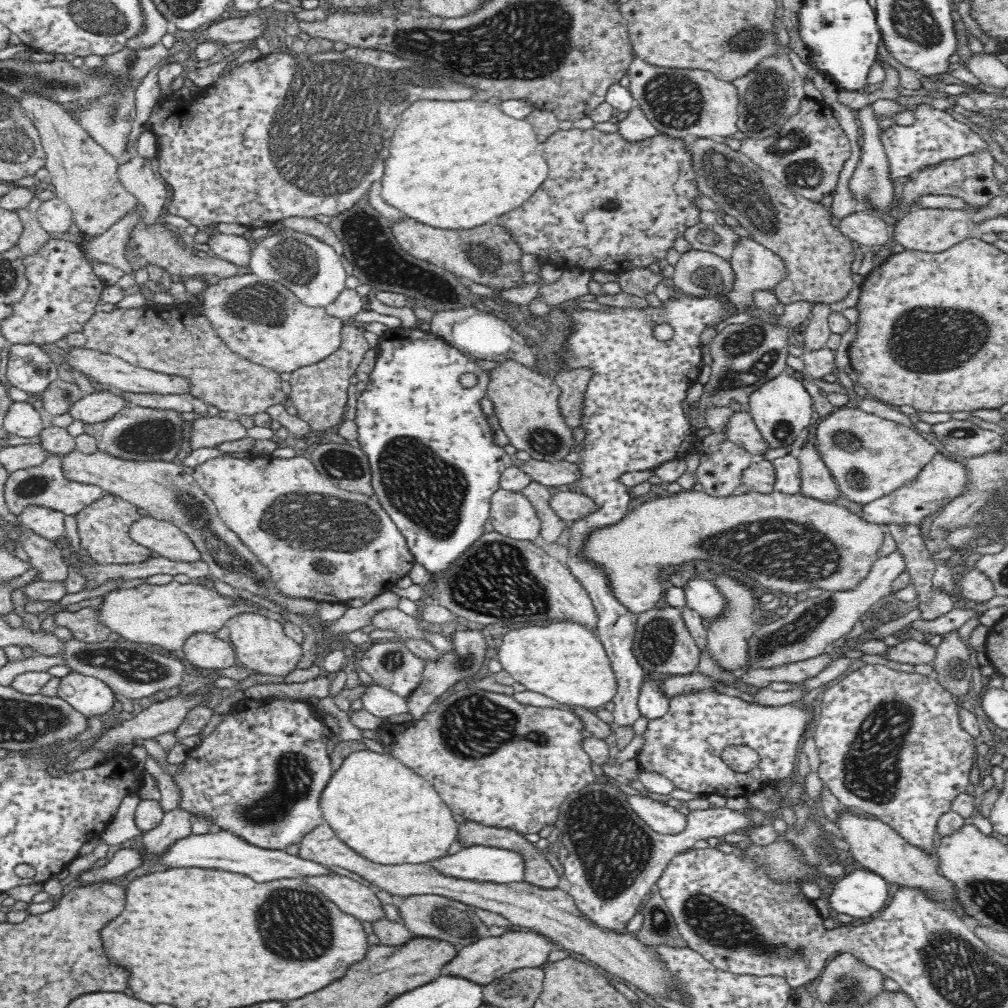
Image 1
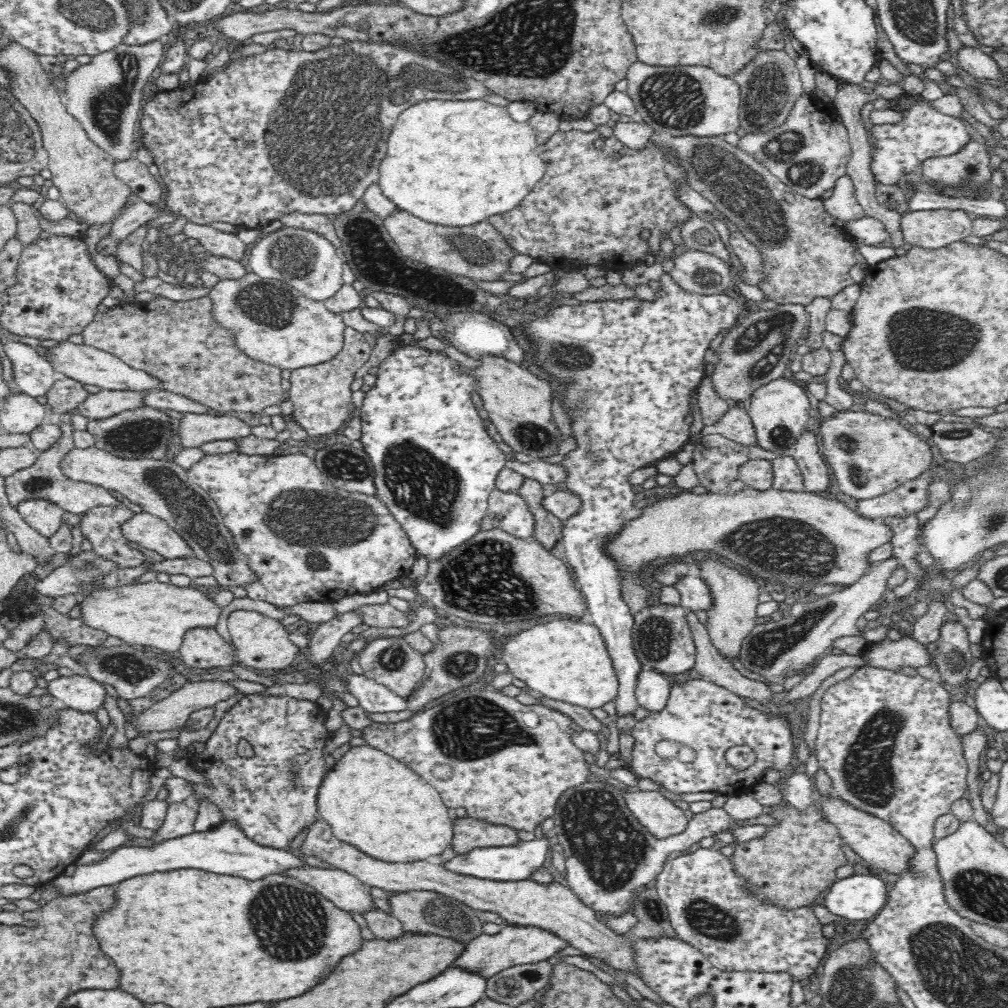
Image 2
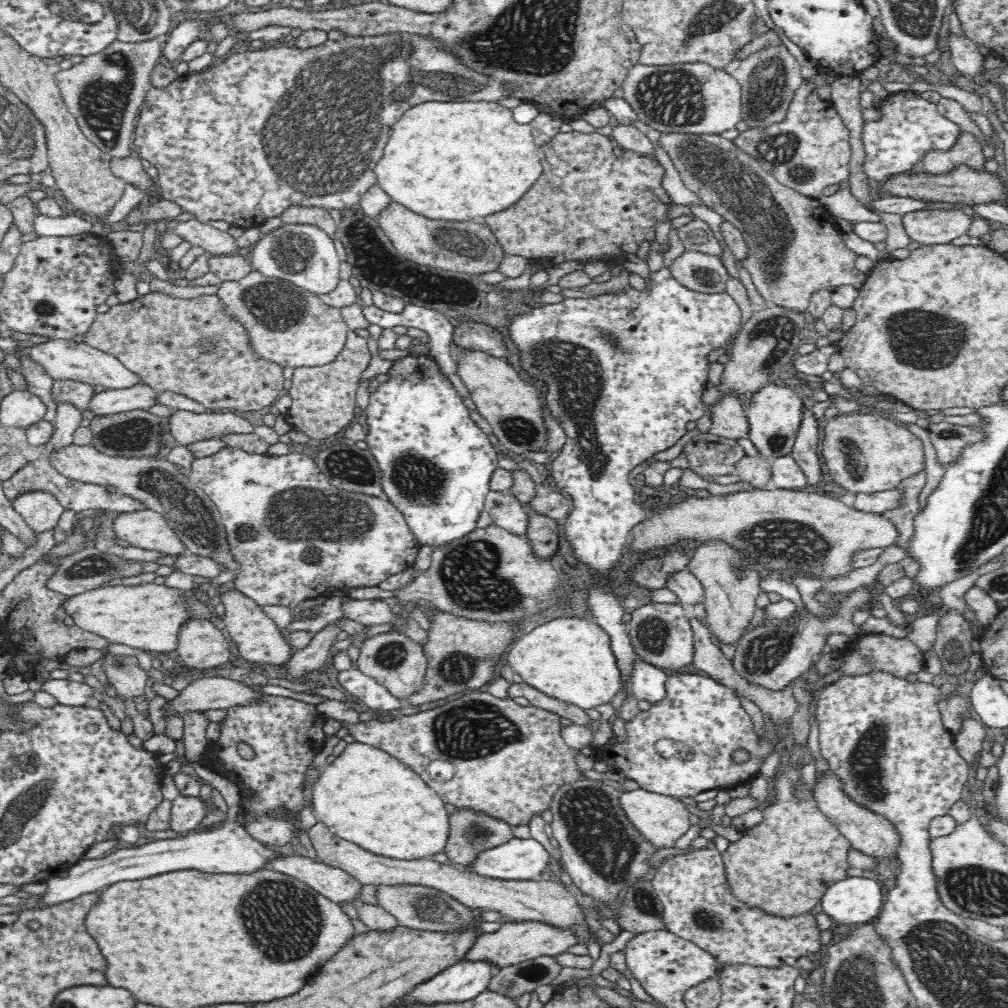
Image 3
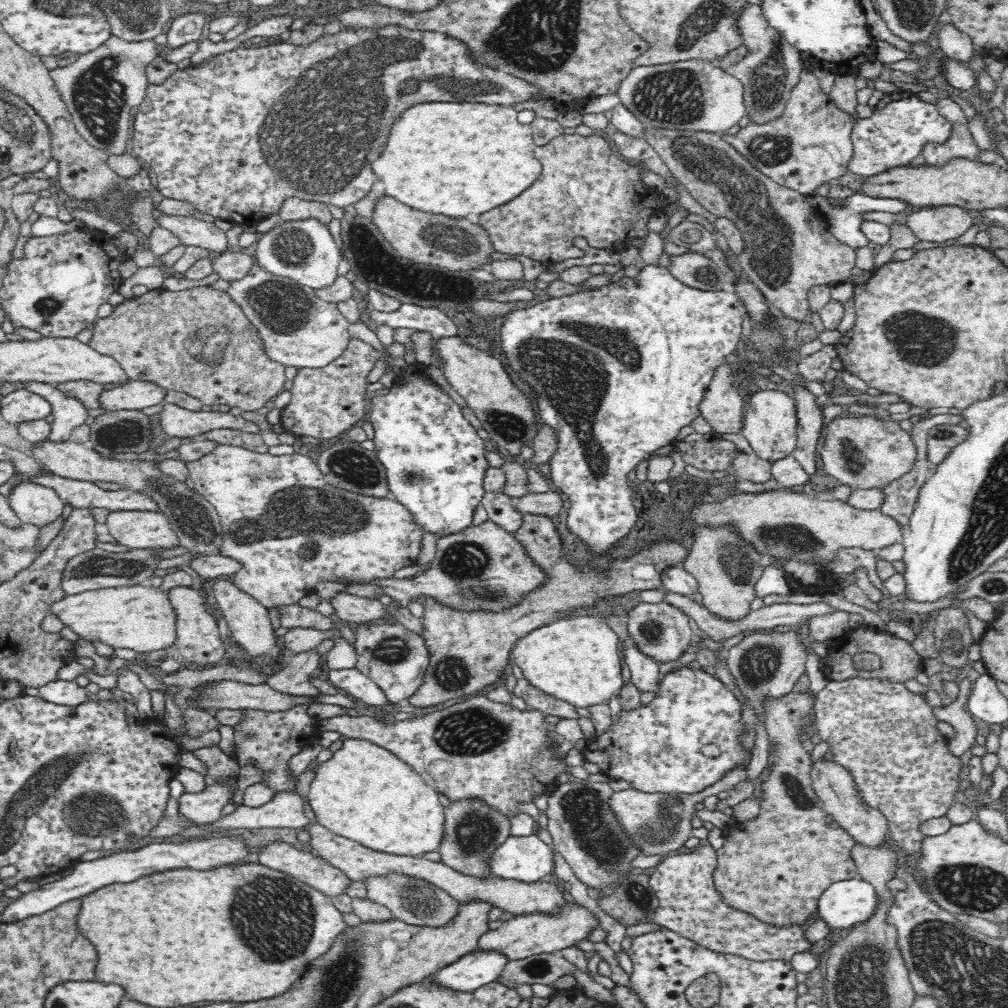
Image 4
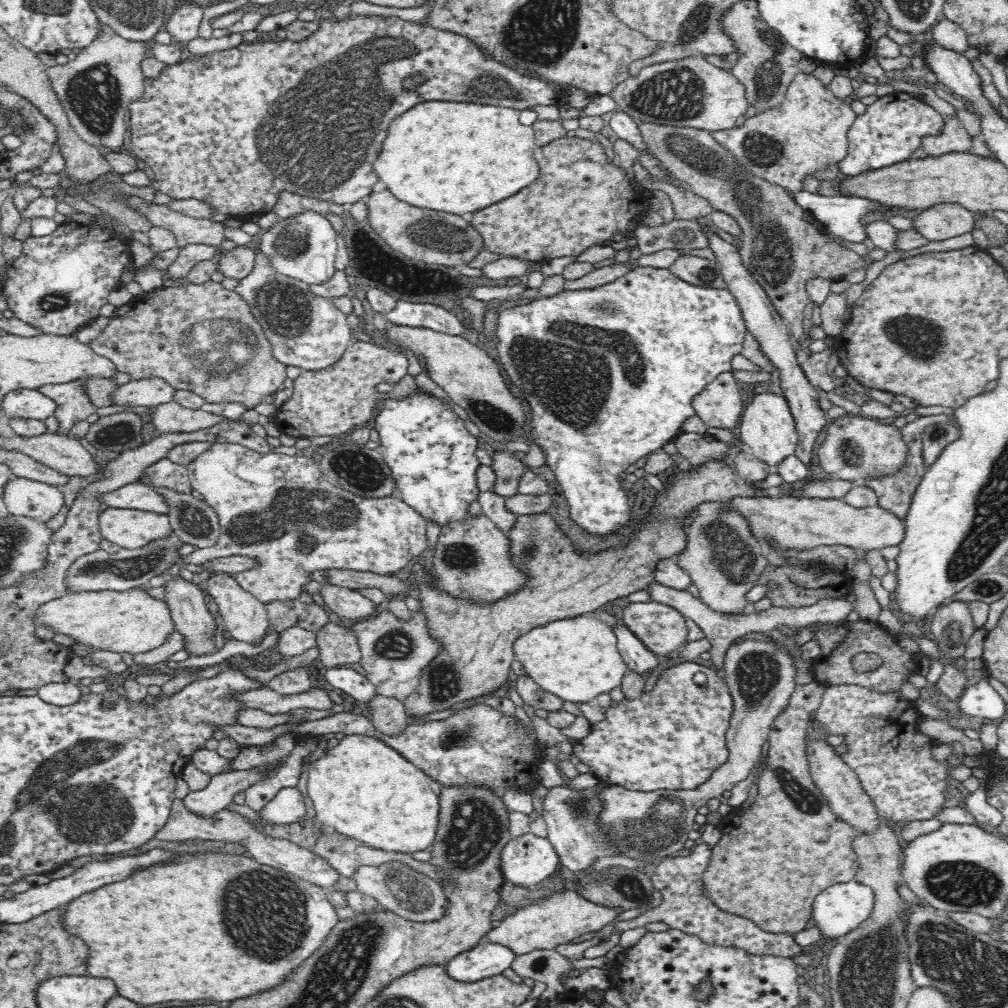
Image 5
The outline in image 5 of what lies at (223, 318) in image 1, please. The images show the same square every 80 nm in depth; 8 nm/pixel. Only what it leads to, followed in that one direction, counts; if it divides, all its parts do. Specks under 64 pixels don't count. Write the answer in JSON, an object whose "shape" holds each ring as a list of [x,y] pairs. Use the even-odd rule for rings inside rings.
{"shape":[[[256,253],[250,274],[236,284],[233,292],[247,304],[251,316],[263,330],[270,343],[271,356],[283,365],[322,370],[333,365],[354,340],[346,314],[334,306],[332,299],[318,297],[309,285],[272,270],[261,253]]]}

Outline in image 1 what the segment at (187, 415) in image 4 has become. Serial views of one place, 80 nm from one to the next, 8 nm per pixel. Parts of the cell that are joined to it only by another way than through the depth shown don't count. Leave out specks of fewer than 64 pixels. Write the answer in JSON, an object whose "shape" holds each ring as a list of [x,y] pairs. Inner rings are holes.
{"shape":[[[202,416],[190,422],[192,438],[190,446],[193,450],[198,448],[214,448],[226,442],[240,440],[247,436],[247,430],[237,420],[226,418]]]}

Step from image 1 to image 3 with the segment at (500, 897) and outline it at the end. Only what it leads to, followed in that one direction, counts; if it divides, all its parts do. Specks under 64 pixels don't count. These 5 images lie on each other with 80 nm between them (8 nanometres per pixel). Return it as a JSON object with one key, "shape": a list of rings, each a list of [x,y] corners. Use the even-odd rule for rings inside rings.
{"shape":[[[318,821],[308,830],[308,838],[316,851],[319,862],[341,868],[354,876],[363,885],[382,886],[426,886],[445,892],[470,909],[494,911],[506,916],[511,922],[541,922],[560,930],[571,930],[577,942],[590,946],[590,942],[604,946],[598,932],[590,928],[586,908],[576,900],[576,896],[568,888],[556,881],[534,879],[529,881],[498,881],[496,878],[482,877],[478,874],[462,870],[450,863],[438,863],[429,858],[418,860],[393,860],[375,856],[371,852],[359,848],[352,842],[342,840],[324,824]]]}

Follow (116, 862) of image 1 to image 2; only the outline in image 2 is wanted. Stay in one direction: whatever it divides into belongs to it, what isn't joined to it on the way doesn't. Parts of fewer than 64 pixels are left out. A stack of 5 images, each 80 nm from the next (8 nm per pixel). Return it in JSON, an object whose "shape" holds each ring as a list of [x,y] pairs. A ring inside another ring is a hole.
{"shape":[[[222,821],[219,826],[208,831],[194,831],[150,847],[123,845],[115,849],[104,860],[76,866],[72,876],[58,875],[51,881],[51,886],[60,893],[60,896],[66,896],[80,894],[79,892],[97,886],[116,886],[119,882],[129,878],[150,874],[154,871],[164,873],[178,869],[200,869],[257,881],[273,877],[276,874],[288,875],[290,870],[304,870],[308,866],[306,861],[300,860],[286,849],[260,846],[257,842],[246,838],[246,835],[237,826]]]}

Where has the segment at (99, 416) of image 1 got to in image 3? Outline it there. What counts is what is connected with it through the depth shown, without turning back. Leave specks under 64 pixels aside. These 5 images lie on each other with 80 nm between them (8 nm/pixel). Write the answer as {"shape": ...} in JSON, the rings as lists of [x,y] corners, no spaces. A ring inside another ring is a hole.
{"shape":[[[138,384],[132,388],[104,390],[94,393],[87,409],[98,416],[110,416],[136,409],[146,410],[155,404],[157,392],[146,384]]]}

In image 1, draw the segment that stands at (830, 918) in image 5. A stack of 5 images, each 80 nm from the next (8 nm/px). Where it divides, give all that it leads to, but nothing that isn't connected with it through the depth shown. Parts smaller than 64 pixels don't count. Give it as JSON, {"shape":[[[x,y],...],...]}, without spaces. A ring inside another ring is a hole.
{"shape":[[[854,867],[853,870],[837,879],[832,893],[827,897],[835,914],[848,914],[852,918],[868,918],[868,916],[878,915],[886,906],[888,882],[881,874],[876,874],[870,869]]]}

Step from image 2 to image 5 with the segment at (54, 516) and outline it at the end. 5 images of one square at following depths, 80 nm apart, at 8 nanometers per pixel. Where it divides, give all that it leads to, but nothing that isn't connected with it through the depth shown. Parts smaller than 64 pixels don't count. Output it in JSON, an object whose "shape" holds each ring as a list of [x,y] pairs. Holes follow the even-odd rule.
{"shape":[[[13,477],[4,486],[4,502],[13,516],[47,523],[65,506],[58,486]]]}

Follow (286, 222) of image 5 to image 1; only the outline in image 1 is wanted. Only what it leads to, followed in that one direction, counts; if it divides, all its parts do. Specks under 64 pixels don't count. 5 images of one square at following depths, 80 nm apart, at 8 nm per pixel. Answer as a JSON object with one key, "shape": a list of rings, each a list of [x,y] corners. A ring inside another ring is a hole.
{"shape":[[[285,228],[257,241],[251,252],[249,272],[290,290],[303,306],[322,309],[332,304],[346,289],[348,274],[334,252],[331,246],[313,236]]]}

